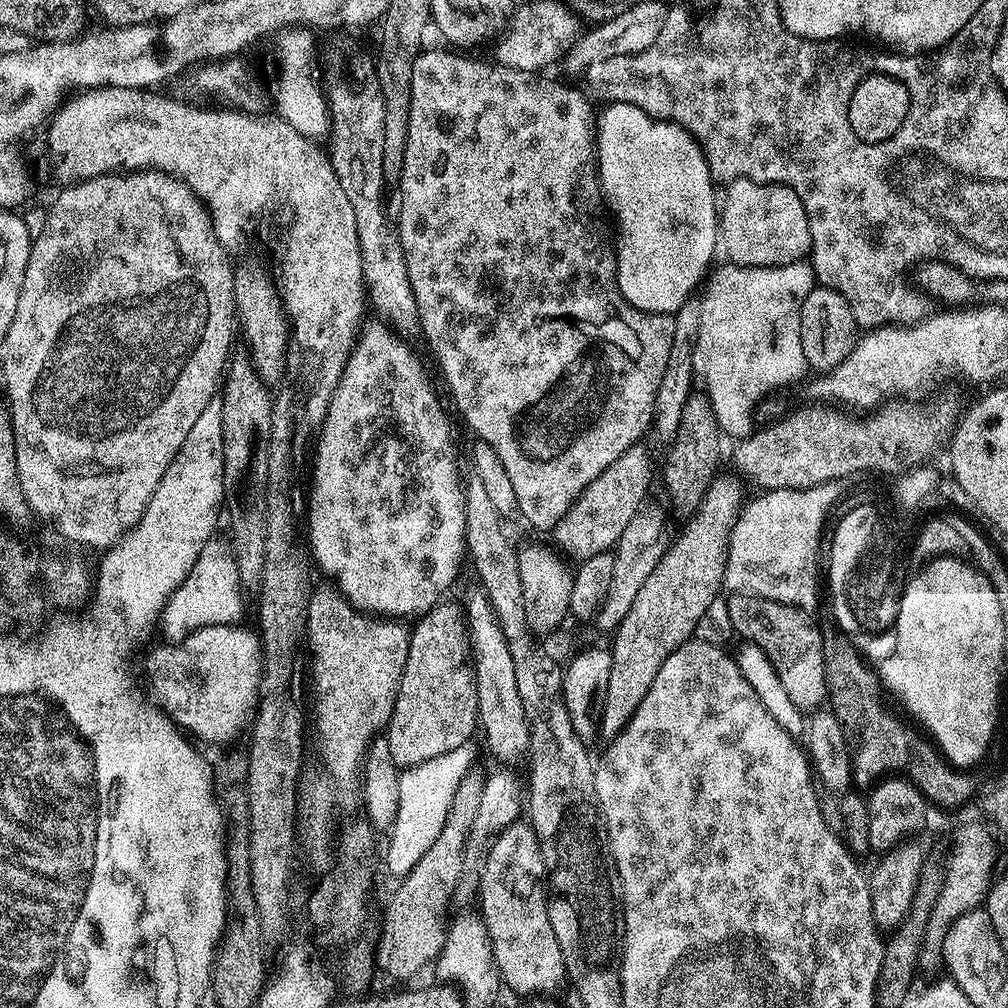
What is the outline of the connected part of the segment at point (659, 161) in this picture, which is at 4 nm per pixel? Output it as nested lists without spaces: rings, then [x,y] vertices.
[[[609,103],[604,113],[599,113],[596,125],[596,159],[600,169],[600,191],[606,201],[607,207],[616,215],[616,224],[620,227],[620,237],[617,235],[614,240],[616,250],[616,281],[620,287],[620,292],[635,308],[643,312],[655,312],[657,314],[675,314],[679,312],[683,304],[689,303],[692,291],[696,288],[696,283],[705,279],[709,271],[708,263],[712,260],[712,255],[718,252],[718,192],[714,187],[714,181],[708,163],[704,157],[704,149],[700,147],[695,138],[680,125],[672,123],[671,120],[656,120],[648,116],[638,106],[629,104]]]

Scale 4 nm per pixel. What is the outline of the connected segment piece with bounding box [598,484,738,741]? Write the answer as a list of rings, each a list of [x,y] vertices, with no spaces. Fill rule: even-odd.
[[[724,484],[718,488],[708,493],[696,514],[681,527],[684,529],[680,537],[667,545],[657,568],[642,583],[629,613],[615,628],[610,643],[610,680],[598,721],[599,735],[604,736],[605,741],[614,739],[630,718],[634,718],[638,706],[642,706],[642,698],[646,698],[646,690],[650,690],[654,678],[658,678],[662,662],[666,662],[678,646],[693,639],[699,619],[706,614],[710,602],[721,595],[728,561],[728,539],[736,524],[738,503],[734,485]]]

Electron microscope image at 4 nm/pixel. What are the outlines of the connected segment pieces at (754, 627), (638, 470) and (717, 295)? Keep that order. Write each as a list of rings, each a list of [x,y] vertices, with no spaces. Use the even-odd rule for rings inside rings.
[[[747,592],[729,595],[727,599],[733,633],[741,636],[741,641],[759,646],[766,658],[770,658],[790,702],[802,710],[819,709],[828,694],[820,624],[812,621],[813,617],[803,608],[795,608],[793,604],[749,596]]]
[[[638,443],[626,450],[620,458],[616,458],[582,492],[559,522],[552,529],[557,549],[565,556],[579,562],[595,554],[611,551],[619,542],[624,529],[632,516],[638,514],[640,506],[647,494],[654,468],[645,443]],[[568,555],[568,556],[567,556]]]
[[[796,260],[792,264],[783,264],[777,268],[744,268],[740,264],[731,262],[725,263],[725,268],[720,268],[716,273],[713,271],[707,277],[706,285],[708,289],[704,292],[704,300],[699,301],[700,305],[700,325],[698,326],[698,334],[696,335],[696,345],[694,346],[694,354],[692,355],[692,370],[704,385],[703,391],[707,393],[711,402],[714,414],[717,416],[717,425],[720,427],[721,433],[725,437],[736,436],[735,438],[743,438],[752,435],[754,425],[752,425],[752,411],[756,408],[756,403],[763,398],[767,392],[772,392],[775,388],[780,388],[783,384],[792,384],[799,378],[803,372],[806,372],[804,363],[804,355],[802,354],[802,334],[800,333],[800,311],[802,310],[802,302],[806,302],[806,294],[810,294],[812,288],[817,287],[816,273],[813,272],[811,263],[804,260]]]

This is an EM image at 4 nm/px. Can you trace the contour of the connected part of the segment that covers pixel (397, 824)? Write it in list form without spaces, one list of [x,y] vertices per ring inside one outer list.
[[[469,742],[450,750],[438,758],[430,758],[421,764],[403,769],[398,786],[398,818],[394,822],[388,844],[388,853],[383,853],[382,860],[388,863],[396,878],[405,877],[411,869],[420,863],[423,852],[430,849],[438,834],[442,833],[450,810],[451,799],[466,774],[467,768],[477,759],[475,743]]]

